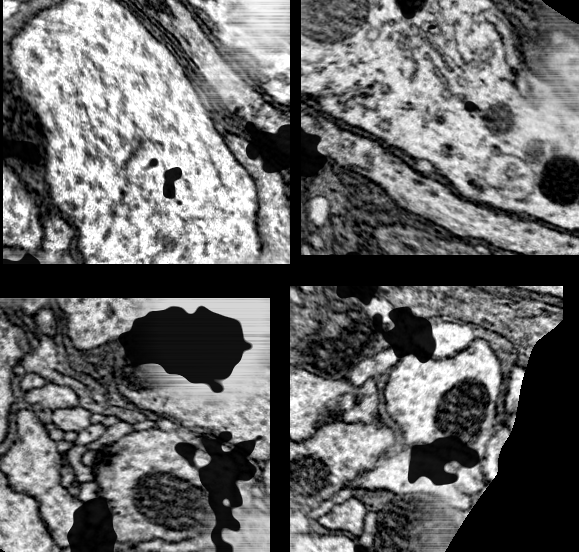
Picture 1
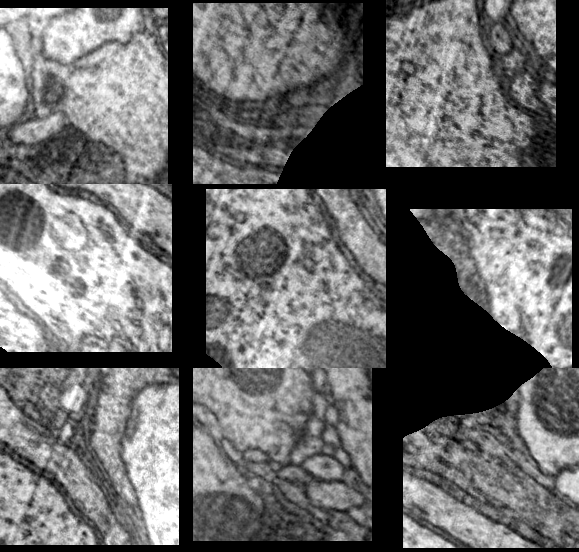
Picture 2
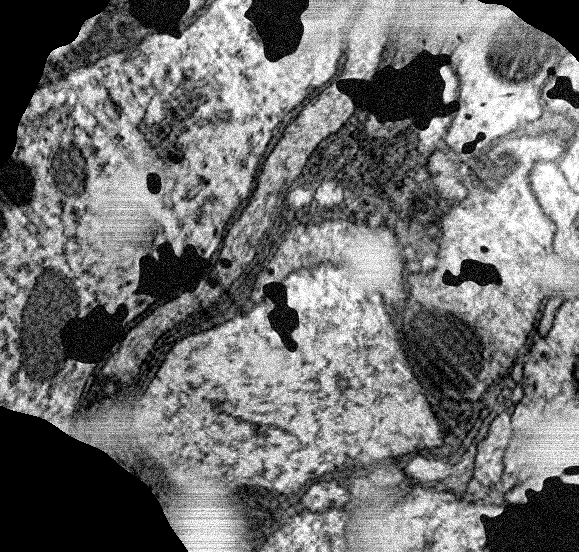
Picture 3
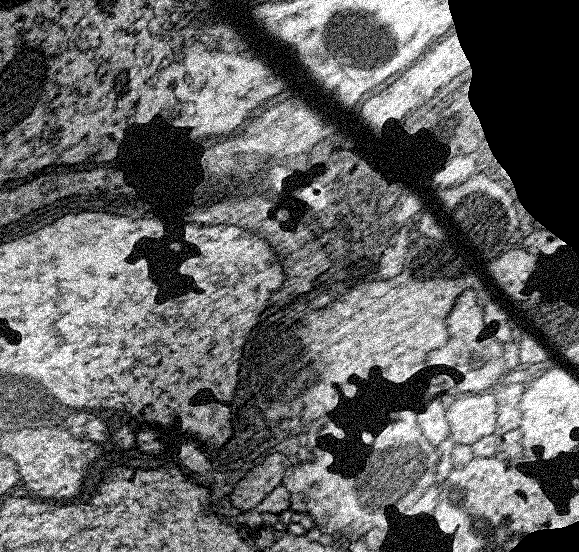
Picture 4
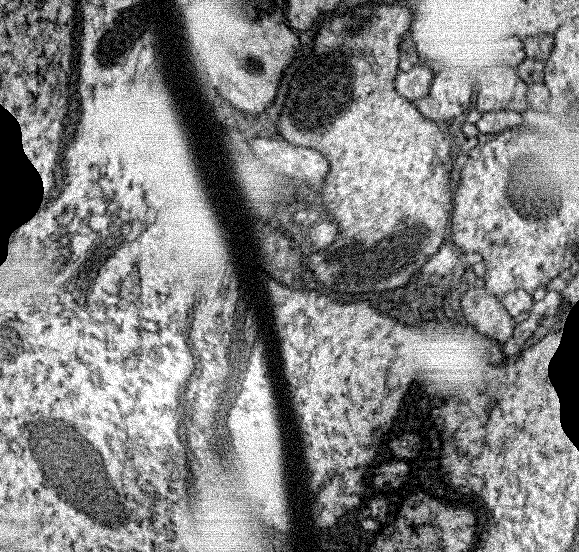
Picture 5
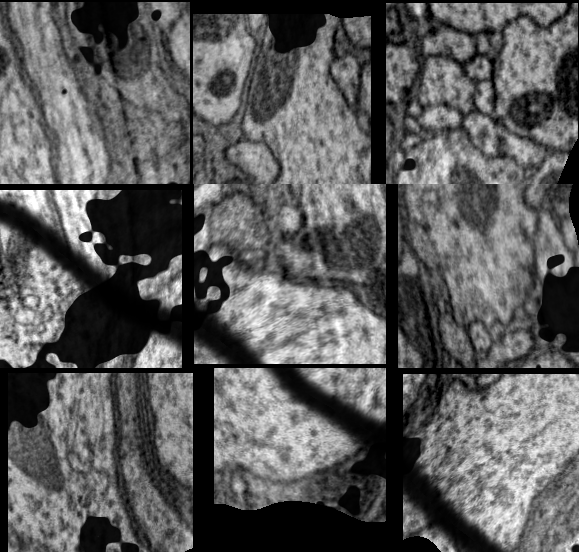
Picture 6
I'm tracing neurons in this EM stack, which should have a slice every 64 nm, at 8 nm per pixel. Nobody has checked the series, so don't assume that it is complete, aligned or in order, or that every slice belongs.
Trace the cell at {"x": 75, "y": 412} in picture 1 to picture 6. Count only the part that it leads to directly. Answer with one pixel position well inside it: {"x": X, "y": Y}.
{"x": 480, "y": 336}

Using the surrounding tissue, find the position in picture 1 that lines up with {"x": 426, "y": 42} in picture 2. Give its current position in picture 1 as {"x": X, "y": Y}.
{"x": 127, "y": 304}

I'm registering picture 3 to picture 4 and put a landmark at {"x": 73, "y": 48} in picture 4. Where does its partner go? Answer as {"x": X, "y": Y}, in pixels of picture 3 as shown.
{"x": 72, "y": 240}

